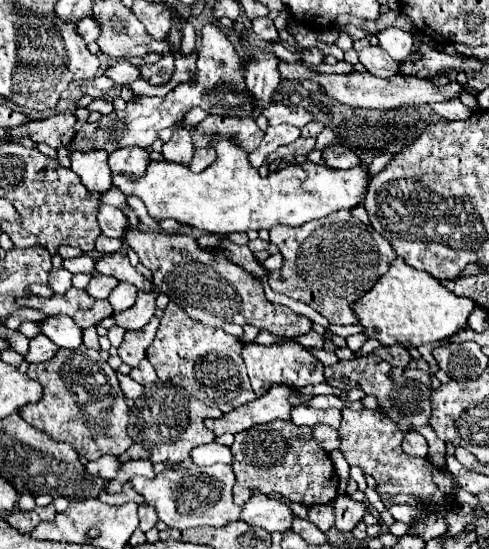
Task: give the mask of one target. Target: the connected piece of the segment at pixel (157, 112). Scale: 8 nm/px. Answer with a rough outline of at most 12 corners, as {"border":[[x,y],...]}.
{"border":[[202,28],[198,78],[78,122],[68,150],[150,148],[194,106],[250,116],[242,60]]}

